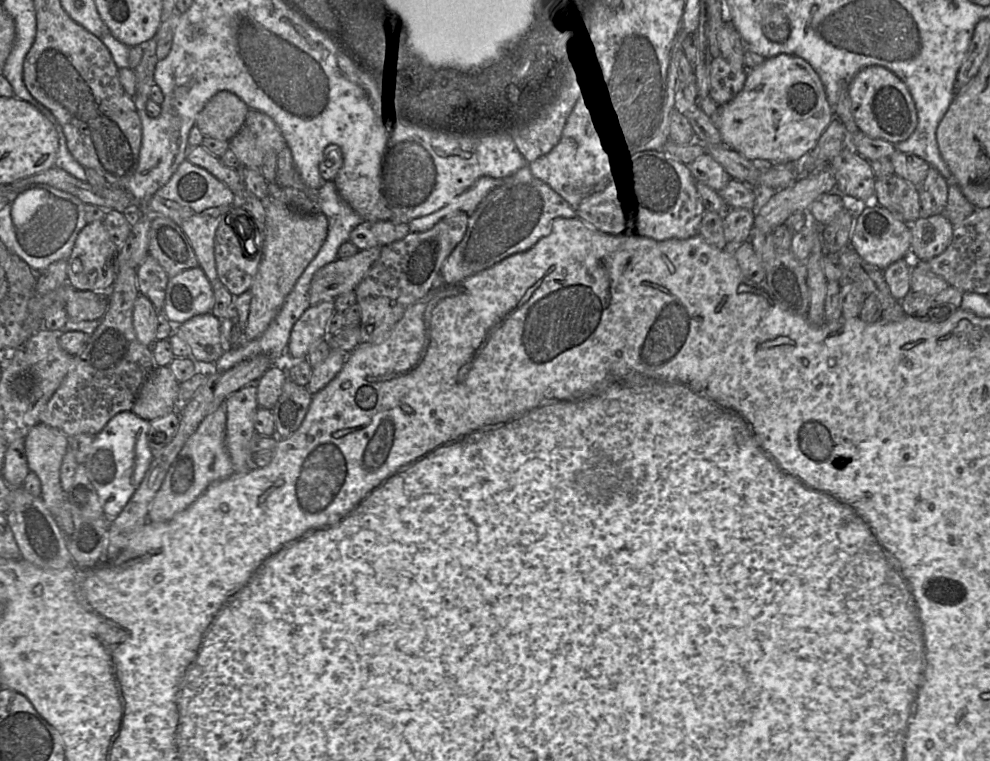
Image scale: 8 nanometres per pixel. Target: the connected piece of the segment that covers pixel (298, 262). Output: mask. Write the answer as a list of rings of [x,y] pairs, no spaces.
[[[271,197],[262,201],[266,213],[266,235],[258,272],[249,290],[251,306],[245,329],[247,341],[259,337],[269,327],[297,280],[319,252],[328,232],[328,221],[322,212],[300,214]]]

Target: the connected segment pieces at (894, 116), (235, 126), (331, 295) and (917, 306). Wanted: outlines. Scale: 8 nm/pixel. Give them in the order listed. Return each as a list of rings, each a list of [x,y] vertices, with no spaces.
[[[882,66],[861,69],[851,80],[848,92],[854,121],[868,137],[896,144],[907,140],[915,131],[918,117],[913,98],[903,81],[890,70]]]
[[[230,91],[216,93],[196,119],[196,127],[204,137],[230,141],[243,126],[250,108]]]
[[[382,247],[359,250],[351,257],[338,258],[318,270],[310,285],[311,306],[326,301],[335,301],[338,296],[355,291],[368,270],[379,258]]]
[[[953,286],[937,295],[924,295],[909,291],[900,302],[905,315],[922,321],[940,323],[960,308],[963,292]]]

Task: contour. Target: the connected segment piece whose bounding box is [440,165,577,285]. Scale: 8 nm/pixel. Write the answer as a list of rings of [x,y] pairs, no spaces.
[[[528,165],[503,179],[469,215],[463,239],[447,257],[440,270],[446,285],[492,267],[503,259],[530,249],[549,234],[555,218],[576,218],[575,209],[548,184],[532,175]]]

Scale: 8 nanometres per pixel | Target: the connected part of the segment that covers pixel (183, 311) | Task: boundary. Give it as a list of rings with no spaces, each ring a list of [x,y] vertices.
[[[198,266],[169,279],[164,308],[160,314],[178,326],[194,316],[211,312],[213,306],[213,287]]]

